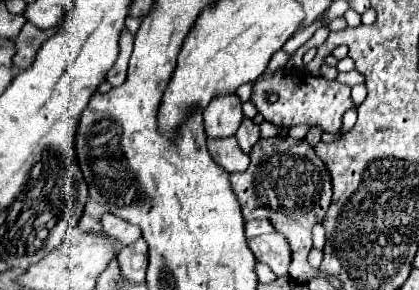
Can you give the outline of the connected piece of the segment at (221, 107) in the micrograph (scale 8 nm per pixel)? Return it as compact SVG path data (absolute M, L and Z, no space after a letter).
M217 94L203 112L205 134L209 138L233 136L241 120L243 120L243 110L237 94Z

